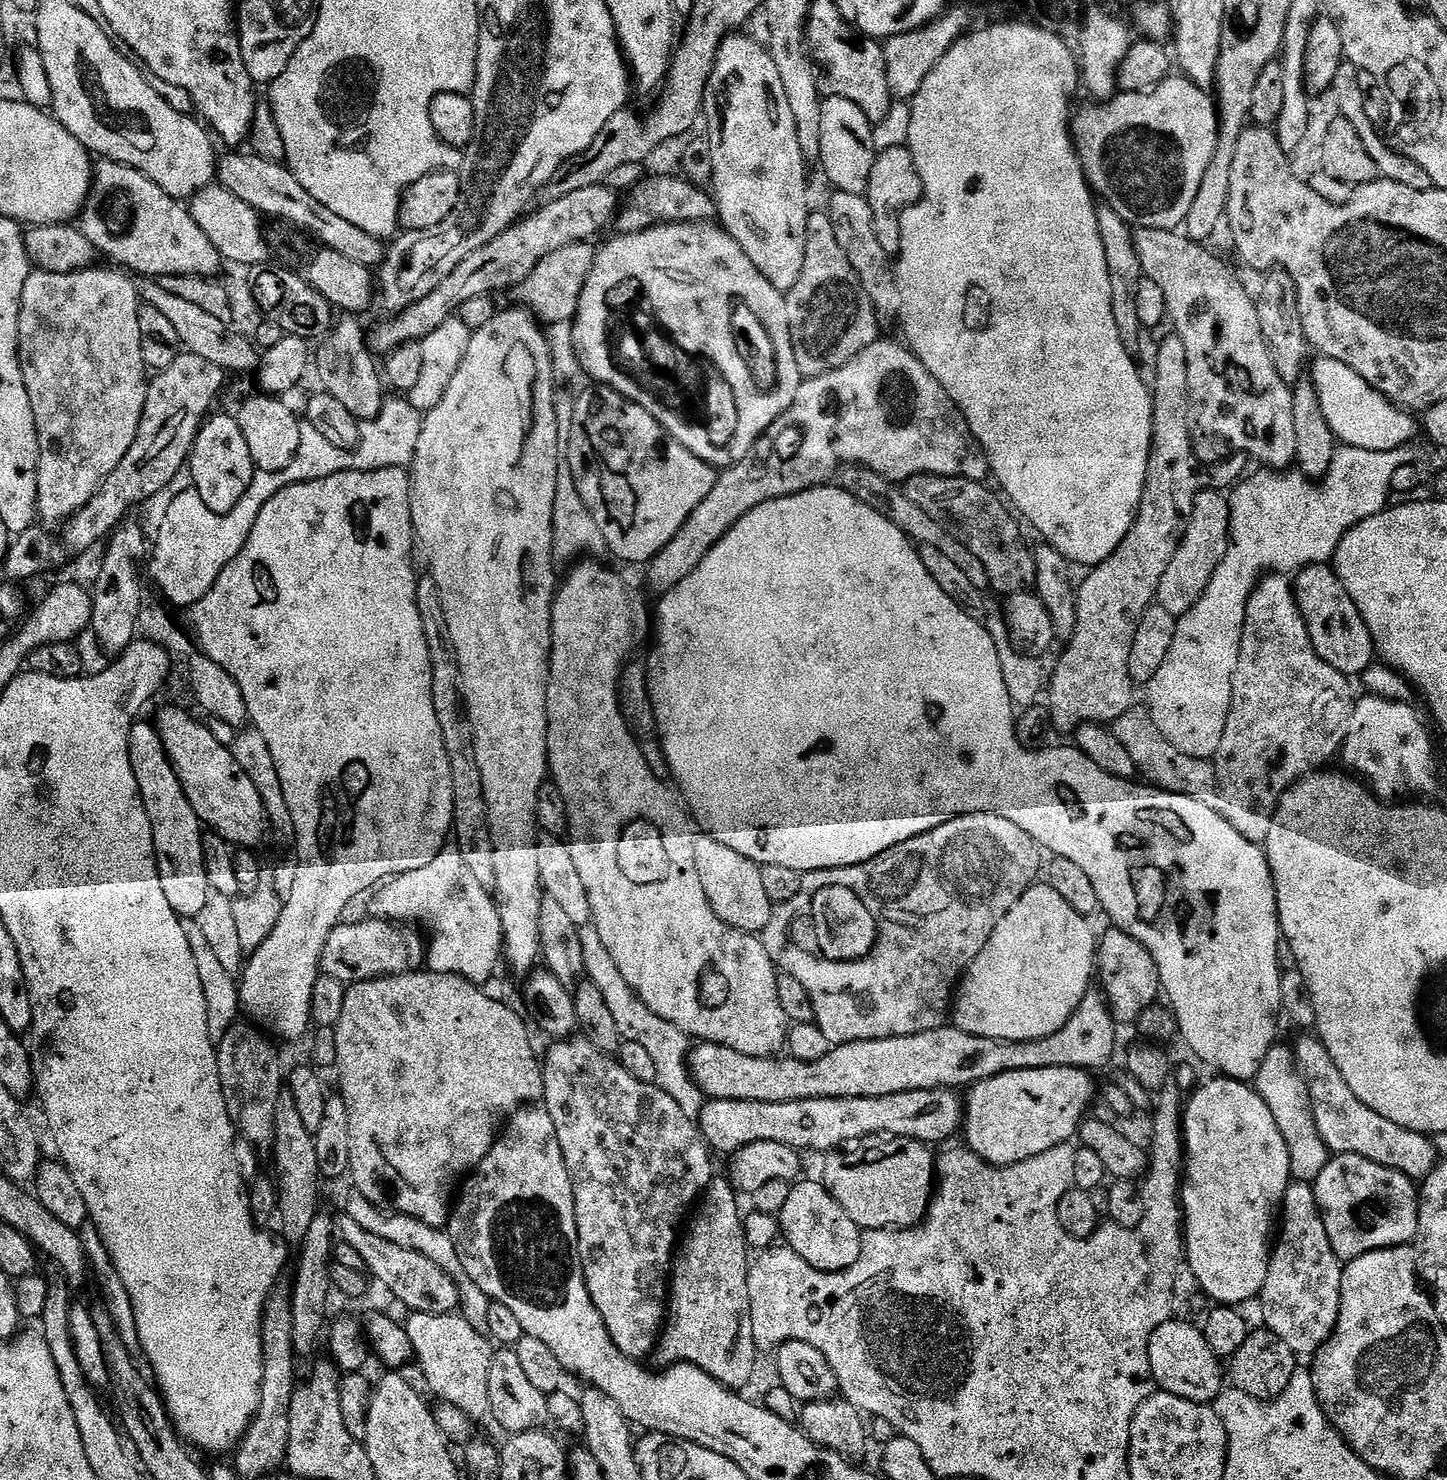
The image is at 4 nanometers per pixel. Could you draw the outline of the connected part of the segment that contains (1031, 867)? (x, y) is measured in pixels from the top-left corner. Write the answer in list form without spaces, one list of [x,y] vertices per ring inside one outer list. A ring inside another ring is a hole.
[[[971,812],[969,816],[953,816],[942,826],[921,836],[910,838],[906,842],[878,854],[878,858],[874,858],[870,862],[849,868],[840,868],[840,876],[830,876],[830,880],[833,885],[844,887],[844,900],[840,896],[834,897],[833,900],[832,897],[825,898],[825,900],[812,900],[816,904],[816,917],[813,920],[820,920],[818,925],[820,944],[824,944],[824,948],[828,948],[828,952],[832,952],[832,956],[840,956],[840,980],[824,980],[822,987],[824,987],[824,992],[828,992],[828,996],[820,996],[814,1000],[815,1023],[832,1029],[833,1035],[838,1034],[840,1037],[845,1037],[846,1044],[863,1040],[902,1038],[947,1025],[950,1013],[954,1008],[954,997],[961,987],[969,966],[976,961],[978,954],[982,954],[982,950],[988,945],[990,938],[998,930],[998,926],[1004,921],[1008,911],[1023,898],[1028,888],[1041,879],[1040,867],[1044,864],[1044,856],[1040,851],[1042,851],[1040,841],[1029,834],[1019,820],[1014,820],[1011,816],[998,812]],[[868,876],[884,876],[884,884],[880,884],[880,880],[876,880],[876,888],[884,888],[884,896],[888,896],[888,904],[884,904],[884,908],[888,908],[888,912],[856,912],[856,908],[864,908],[864,900],[860,900],[860,896],[864,896],[864,884],[868,884]],[[900,884],[906,884],[904,912],[892,912],[892,896],[896,896],[896,888],[900,888]]]

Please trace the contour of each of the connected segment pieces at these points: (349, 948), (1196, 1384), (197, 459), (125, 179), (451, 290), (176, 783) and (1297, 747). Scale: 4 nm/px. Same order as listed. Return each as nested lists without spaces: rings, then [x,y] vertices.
[[[379,919],[356,920],[353,924],[342,922],[338,925],[330,934],[330,942],[326,942],[323,971],[329,976],[352,976],[353,981],[358,981],[423,969],[426,964],[426,940],[420,937],[421,929],[404,922]]]
[[[1180,1319],[1168,1320],[1154,1337],[1152,1353],[1155,1371],[1159,1379],[1160,1376],[1164,1379],[1163,1387],[1175,1396],[1185,1396],[1188,1400],[1201,1402],[1215,1401],[1226,1388],[1225,1365],[1224,1368],[1220,1365],[1220,1356],[1212,1349],[1211,1342],[1204,1337],[1203,1330]]]
[[[233,415],[209,417],[201,426],[188,461],[195,487],[204,494],[208,486],[221,486],[221,507],[231,510],[246,494],[258,467],[250,450],[249,440]]]
[[[108,160],[98,168],[98,183],[94,192],[100,195],[100,209],[96,216],[102,223],[96,232],[99,243],[116,261],[127,269],[142,272],[153,278],[164,275],[209,277],[220,268],[222,252],[216,240],[210,236],[190,211],[187,203],[166,194],[162,186],[139,167],[115,164]]]
[[[607,183],[586,186],[582,190],[574,190],[574,194],[566,194],[557,200],[547,201],[543,206],[529,211],[527,215],[511,224],[506,231],[498,234],[486,246],[474,250],[466,262],[460,262],[448,278],[443,279],[433,293],[427,294],[417,304],[410,305],[403,312],[395,313],[390,320],[376,332],[374,344],[391,353],[408,341],[423,341],[436,328],[454,316],[470,298],[478,295],[497,294],[503,288],[515,289],[530,274],[534,274],[534,266],[542,262],[554,250],[562,250],[571,244],[591,241],[608,223],[618,216],[616,208],[616,192],[608,188]]]
[[[155,723],[133,724],[130,750],[132,764],[136,768],[136,777],[140,783],[140,792],[152,817],[152,831],[157,845],[166,842],[164,838],[172,838],[172,846],[165,850],[163,855],[166,858],[198,858],[198,834],[202,831],[202,821],[184,792],[184,783],[176,773],[172,759],[168,757],[168,749],[160,737],[159,727]]]
[[[1284,574],[1265,575],[1253,593],[1250,605],[1252,657],[1249,660],[1247,657],[1243,665],[1238,703],[1224,736],[1228,750],[1228,780],[1232,783],[1237,802],[1244,804],[1244,812],[1248,816],[1271,817],[1283,800],[1284,793],[1296,781],[1327,765],[1324,763],[1343,749],[1354,727],[1358,705],[1358,695],[1348,677],[1351,675],[1327,655],[1320,656],[1321,649],[1308,627],[1305,609],[1298,596],[1296,600],[1297,589],[1294,584],[1292,589],[1288,578]]]

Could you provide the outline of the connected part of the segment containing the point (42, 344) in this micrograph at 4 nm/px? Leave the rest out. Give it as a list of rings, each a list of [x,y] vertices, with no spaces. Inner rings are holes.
[[[89,266],[80,268],[76,272],[47,272],[33,270],[28,275],[24,287],[23,306],[20,308],[20,338],[22,341],[22,356],[26,361],[26,375],[30,381],[32,399],[35,403],[39,419],[42,421],[42,447],[40,450],[40,474],[38,516],[41,521],[58,520],[65,522],[76,512],[82,510],[98,489],[106,481],[108,475],[114,470],[127,451],[134,445],[138,434],[139,423],[142,422],[143,411],[146,410],[150,374],[148,376],[148,360],[144,357],[144,338],[146,328],[140,325],[140,306],[142,307],[142,292],[131,280],[127,271],[116,268],[96,268]]]

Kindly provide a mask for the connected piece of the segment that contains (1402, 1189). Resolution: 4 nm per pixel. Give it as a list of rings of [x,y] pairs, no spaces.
[[[1342,1152],[1331,1158],[1328,1165],[1325,1163],[1319,1169],[1320,1177],[1314,1180],[1314,1187],[1332,1244],[1341,1257],[1351,1258],[1383,1248],[1411,1245],[1422,1228],[1422,1192],[1419,1187],[1416,1189],[1417,1181],[1397,1168],[1379,1164],[1362,1154]]]

